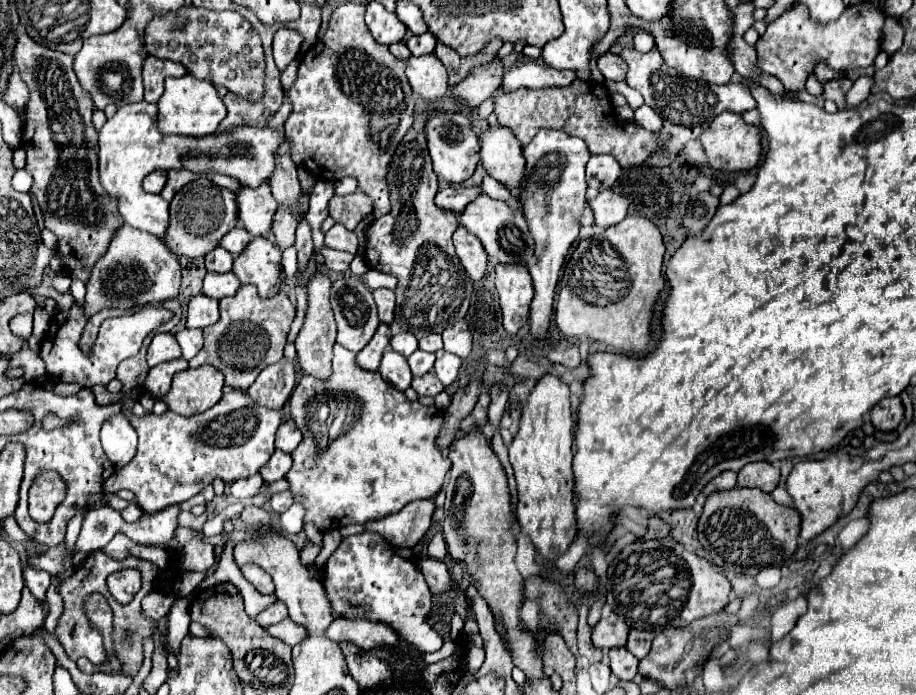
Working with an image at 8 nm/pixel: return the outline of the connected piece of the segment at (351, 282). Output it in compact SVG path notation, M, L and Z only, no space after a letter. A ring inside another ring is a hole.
M338 278L332 282L332 292L330 292L330 304L332 304L332 312L338 324L338 338L336 342L342 344L344 348L348 348L350 352L360 352L374 336L380 320L376 314L376 304L372 298L370 288L358 278Z

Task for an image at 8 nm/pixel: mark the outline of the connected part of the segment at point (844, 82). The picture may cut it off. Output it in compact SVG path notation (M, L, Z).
M840 78L840 80L832 80L824 84L824 98L834 100L838 110L846 108L846 92L852 88L852 80L848 78Z

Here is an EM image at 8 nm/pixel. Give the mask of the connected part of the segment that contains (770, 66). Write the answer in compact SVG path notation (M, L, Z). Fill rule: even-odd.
M860 2L852 4L844 10L840 20L832 24L812 24L808 20L808 8L804 4L796 4L784 12L784 16L776 18L776 22L768 24L766 32L756 42L758 52L758 66L762 72L776 76L786 90L798 92L804 88L806 78L814 74L816 68L816 54L822 54L826 64L832 70L850 70L850 68L866 68L874 64L876 54L880 52L880 36L884 26L886 14L882 8Z

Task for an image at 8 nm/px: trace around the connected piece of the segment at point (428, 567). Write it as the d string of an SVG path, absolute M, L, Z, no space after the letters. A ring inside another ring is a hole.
M424 556L420 558L420 568L432 594L442 594L442 592L452 590L452 576L450 576L450 568L446 562Z

